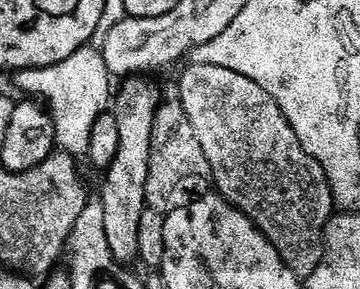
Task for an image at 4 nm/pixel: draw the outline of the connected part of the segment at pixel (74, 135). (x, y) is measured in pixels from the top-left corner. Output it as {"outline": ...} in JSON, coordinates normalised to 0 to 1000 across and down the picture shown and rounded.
{"outline":[[[261,163],[214,170],[197,197],[144,232],[64,239],[47,266],[53,301],[72,318],[64,325],[114,343],[133,367],[136,398],[156,439],[158,512],[208,550],[236,547],[244,481],[256,481],[256,439],[267,439],[267,412],[278,412],[278,398],[311,363],[311,256],[300,246],[281,180]]]}

